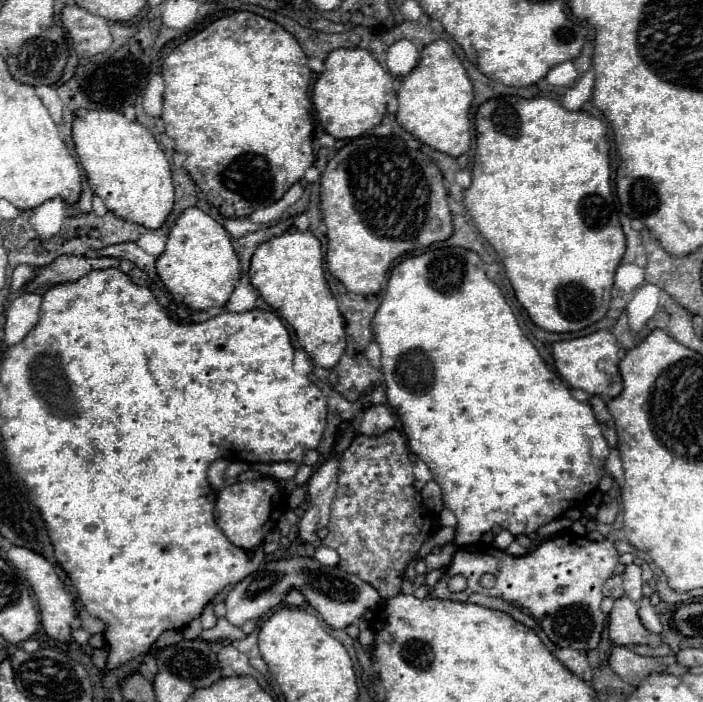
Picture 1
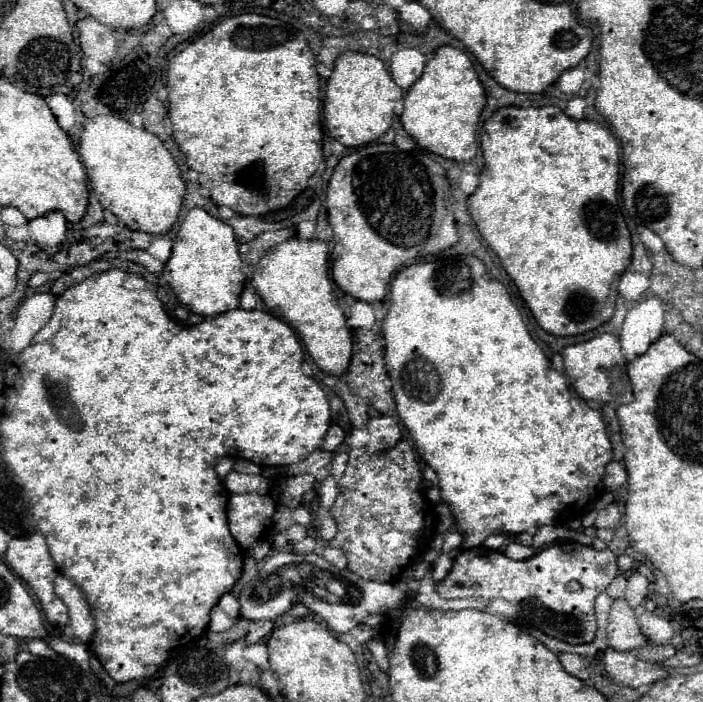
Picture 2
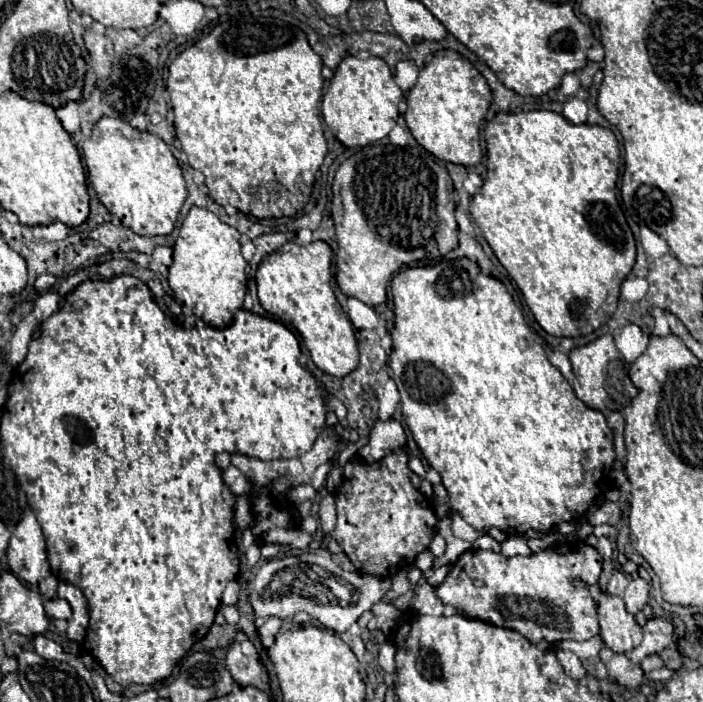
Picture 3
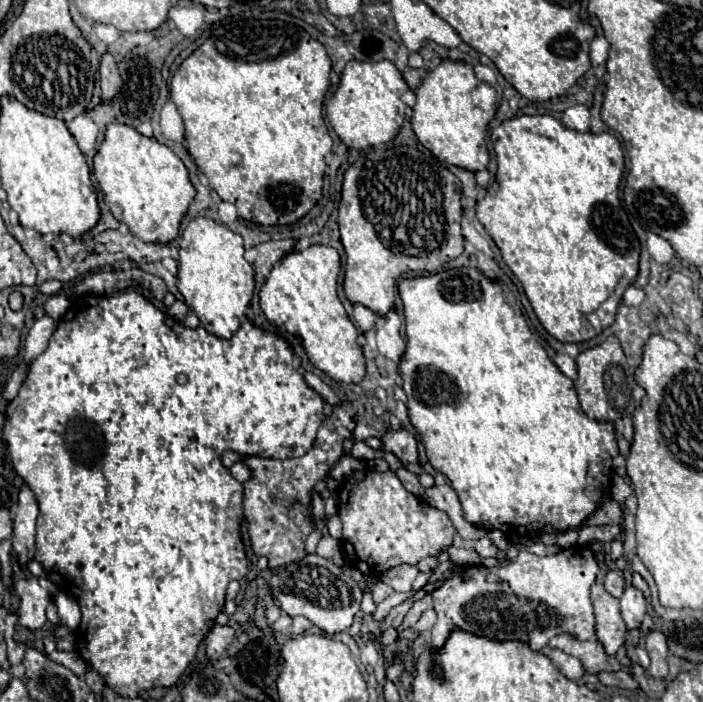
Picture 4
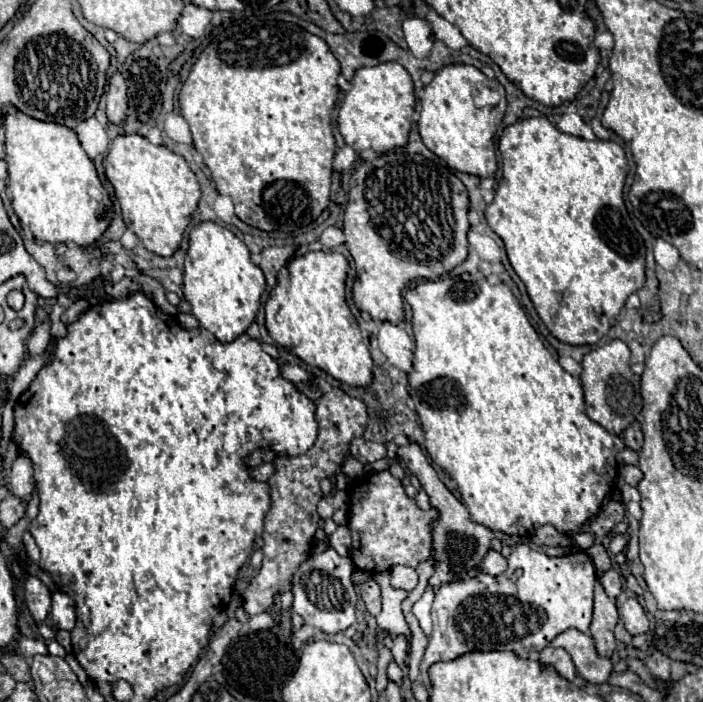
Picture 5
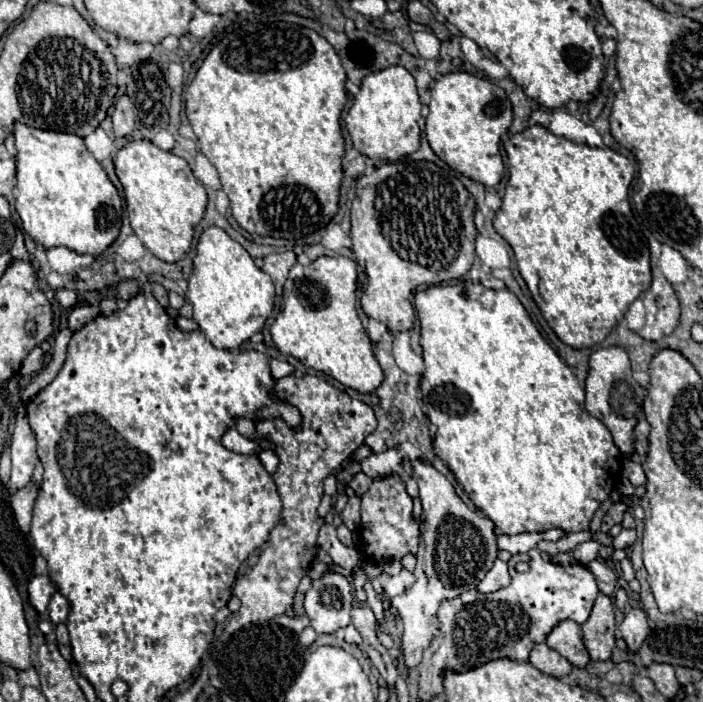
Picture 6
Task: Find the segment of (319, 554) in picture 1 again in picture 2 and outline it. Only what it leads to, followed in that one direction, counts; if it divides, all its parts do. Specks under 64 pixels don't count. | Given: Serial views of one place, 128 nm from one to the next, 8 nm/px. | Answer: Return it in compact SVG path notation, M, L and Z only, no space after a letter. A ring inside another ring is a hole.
M326 546L326 548L322 550L322 556L324 556L332 566L336 566L336 568L344 568L344 566L346 566L346 558L344 558L344 554L342 554L338 548Z

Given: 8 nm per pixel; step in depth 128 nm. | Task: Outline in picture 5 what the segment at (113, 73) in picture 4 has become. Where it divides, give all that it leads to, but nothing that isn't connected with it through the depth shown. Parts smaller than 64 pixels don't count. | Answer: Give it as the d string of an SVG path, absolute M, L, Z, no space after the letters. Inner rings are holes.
M116 73L108 82L106 90L106 114L110 122L120 124L124 120L124 112L128 109L127 84L121 73Z

